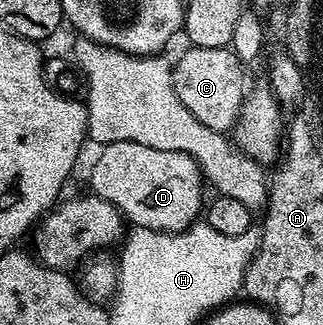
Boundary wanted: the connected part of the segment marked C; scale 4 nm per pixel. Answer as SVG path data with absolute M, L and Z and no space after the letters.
M189 46L187 50L181 53L180 60L175 60L172 69L174 93L178 93L178 101L182 101L182 105L186 105L186 109L190 109L190 113L194 113L194 117L198 117L198 121L202 121L202 125L206 125L206 129L231 132L240 117L240 107L246 98L246 90L244 91L245 64L235 55L231 46L215 47L214 49Z

